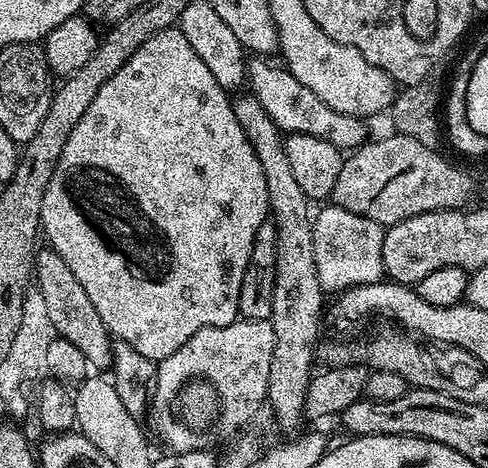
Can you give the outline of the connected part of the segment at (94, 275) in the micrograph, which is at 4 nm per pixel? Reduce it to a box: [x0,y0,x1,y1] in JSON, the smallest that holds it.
[40,26,270,362]

